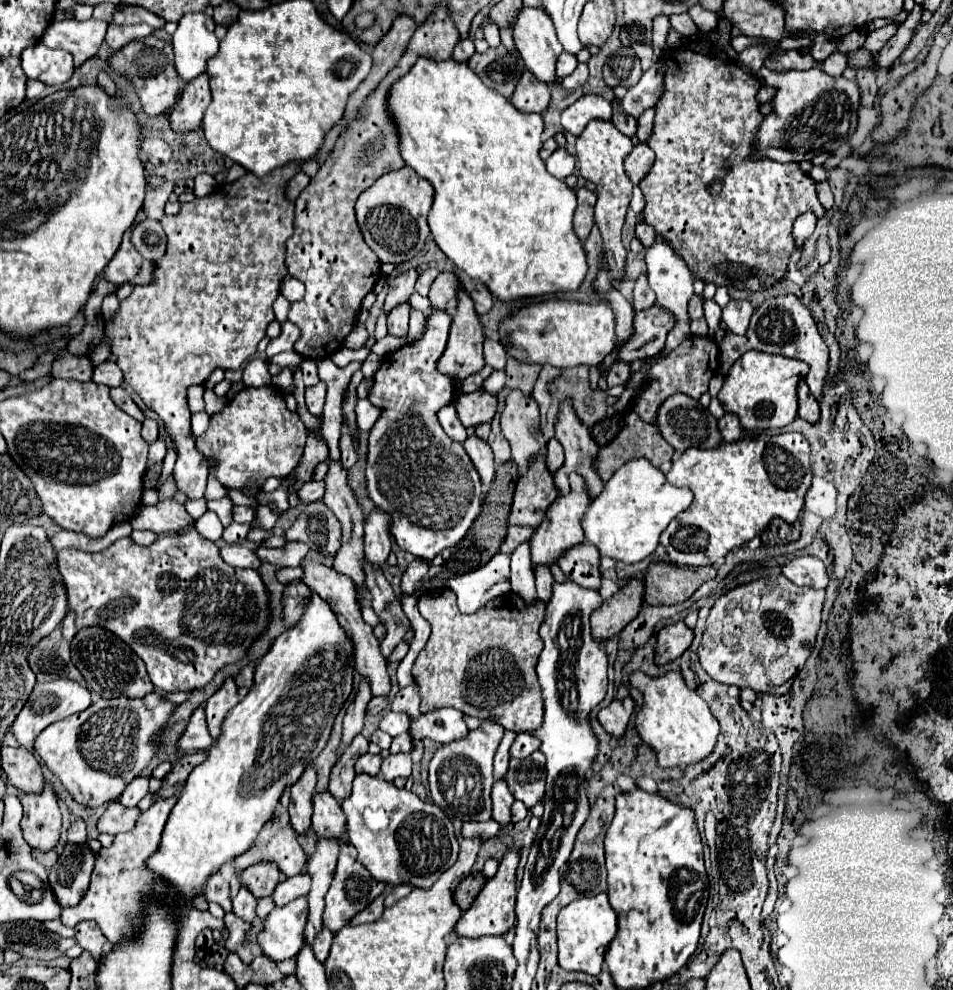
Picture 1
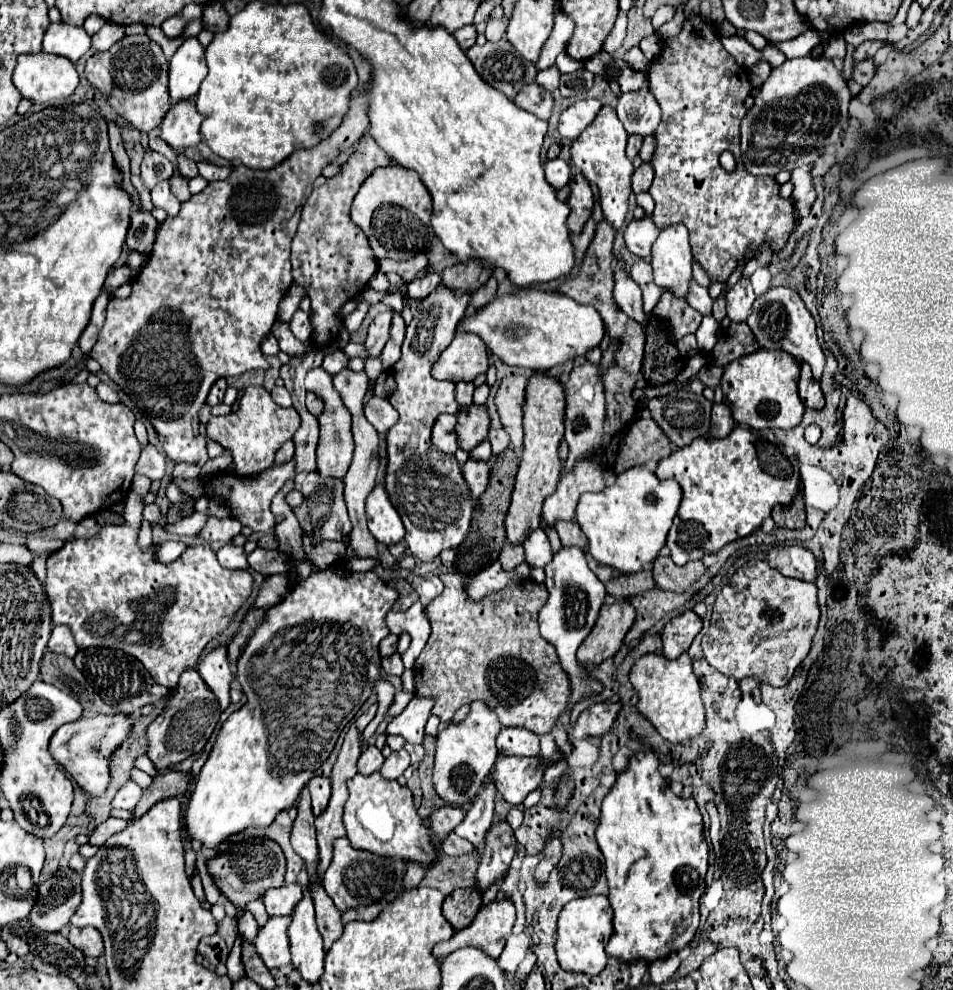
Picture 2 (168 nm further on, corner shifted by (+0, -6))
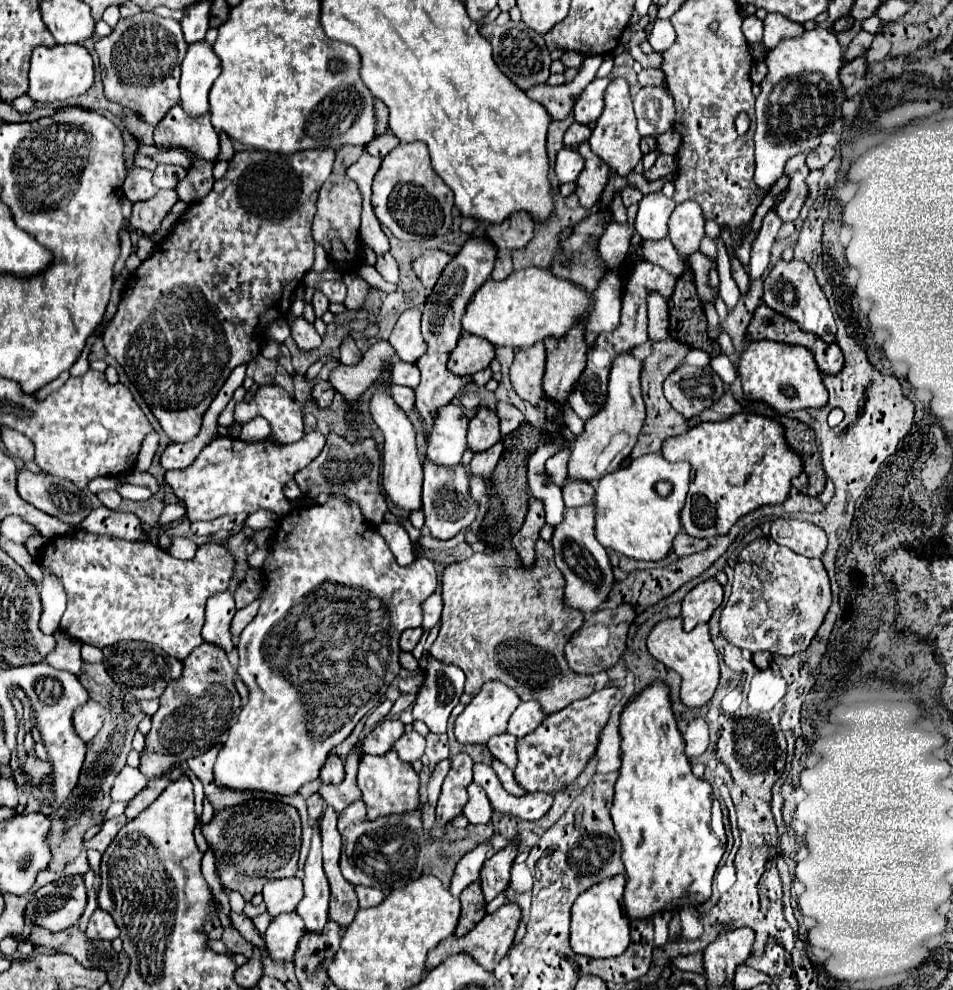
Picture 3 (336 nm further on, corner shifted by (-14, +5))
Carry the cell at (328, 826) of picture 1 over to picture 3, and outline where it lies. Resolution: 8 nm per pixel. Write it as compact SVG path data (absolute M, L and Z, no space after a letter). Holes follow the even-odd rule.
M337 754L327 756L327 764L323 764L323 772L319 774L321 782L325 784L339 784L345 778L345 770L343 770L343 762L339 760Z

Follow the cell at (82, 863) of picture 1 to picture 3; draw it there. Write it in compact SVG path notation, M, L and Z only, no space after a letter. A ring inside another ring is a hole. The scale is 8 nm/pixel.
M81 876L61 878L35 892L25 908L25 920L51 932L61 932L77 924L85 910L87 894Z

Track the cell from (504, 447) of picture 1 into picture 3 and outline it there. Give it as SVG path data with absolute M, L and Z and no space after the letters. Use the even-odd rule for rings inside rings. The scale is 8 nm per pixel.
M497 402L497 410L495 412L497 412L499 420L501 420L501 434L503 436L507 436L509 432L517 430L517 426L525 420L523 414L509 402Z

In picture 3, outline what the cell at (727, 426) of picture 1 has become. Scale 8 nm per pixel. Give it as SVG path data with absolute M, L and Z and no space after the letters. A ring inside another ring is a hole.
M727 390L715 404L711 404L711 408L707 408L707 412L701 412L701 416L693 416L691 420L687 420L689 426L697 426L699 422L717 422L717 420L727 420L729 416L741 412L741 404L733 398L731 390Z

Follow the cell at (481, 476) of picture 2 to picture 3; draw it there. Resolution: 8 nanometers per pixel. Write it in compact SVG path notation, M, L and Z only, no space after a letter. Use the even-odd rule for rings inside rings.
M471 476L471 480L469 480L469 492L471 492L471 498L473 498L475 502L479 502L479 500L487 494L487 484L485 484L485 480L479 478L479 476Z

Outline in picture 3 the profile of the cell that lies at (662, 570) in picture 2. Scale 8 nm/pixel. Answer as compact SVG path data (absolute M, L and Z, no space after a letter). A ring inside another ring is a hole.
M679 532L673 540L673 552L683 558L683 556L689 556L689 554L695 554L695 552L701 552L709 546L707 540L695 540L693 536L687 536L687 532Z

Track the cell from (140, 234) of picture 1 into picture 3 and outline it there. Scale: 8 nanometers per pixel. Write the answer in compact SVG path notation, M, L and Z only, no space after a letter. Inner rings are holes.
M159 190L157 196L153 196L151 200L135 202L129 226L141 234L147 234L147 236L155 234L161 226L161 220L169 214L171 206L177 200L179 200L177 190Z

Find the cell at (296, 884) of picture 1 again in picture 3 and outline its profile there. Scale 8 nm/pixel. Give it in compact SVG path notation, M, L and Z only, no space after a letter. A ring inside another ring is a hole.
M297 876L269 882L263 888L263 898L265 898L267 914L271 918L285 914L285 912L293 912L299 900L303 898L303 882Z

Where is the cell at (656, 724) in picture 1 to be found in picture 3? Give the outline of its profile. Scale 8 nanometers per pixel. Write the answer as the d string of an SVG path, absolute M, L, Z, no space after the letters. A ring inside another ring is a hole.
M681 616L665 618L651 628L649 638L647 638L647 648L659 662L663 662L665 666L669 666L681 674L681 678L683 678L681 700L685 706L697 708L697 706L707 704L713 698L715 688L719 684L719 656L711 642L707 624L699 624L691 632L685 632Z

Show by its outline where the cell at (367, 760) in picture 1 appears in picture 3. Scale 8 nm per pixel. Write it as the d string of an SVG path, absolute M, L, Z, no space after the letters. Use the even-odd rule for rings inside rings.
M385 720L377 724L361 742L363 754L383 754L393 748L393 744L403 736L405 724L401 720Z

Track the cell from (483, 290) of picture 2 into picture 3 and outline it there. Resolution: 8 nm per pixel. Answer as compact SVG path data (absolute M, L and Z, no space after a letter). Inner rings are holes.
M507 252L499 254L497 260L495 260L495 268L493 268L493 272L491 272L491 278L493 278L493 280L505 280L511 272L513 272L511 254L507 254Z

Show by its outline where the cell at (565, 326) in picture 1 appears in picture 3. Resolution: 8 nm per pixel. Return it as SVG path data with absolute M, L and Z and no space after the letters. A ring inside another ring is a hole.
M525 268L513 272L503 282L489 278L469 300L461 324L463 330L489 340L491 344L529 348L547 336L565 336L577 320L589 316L589 310L591 294L581 286L555 278L549 270Z

